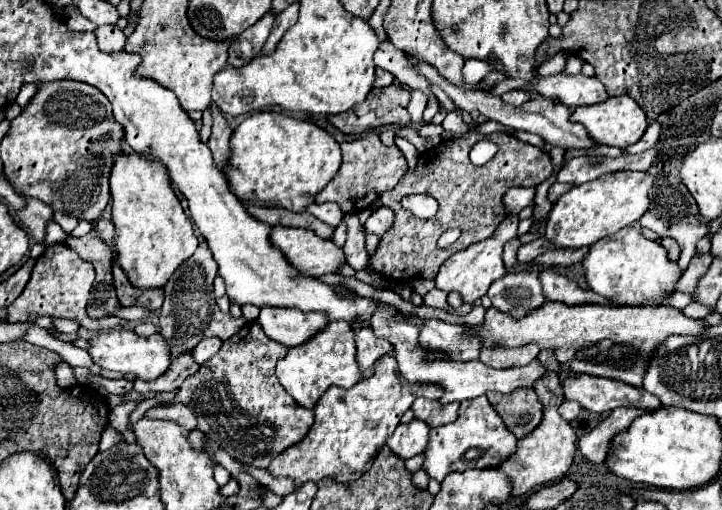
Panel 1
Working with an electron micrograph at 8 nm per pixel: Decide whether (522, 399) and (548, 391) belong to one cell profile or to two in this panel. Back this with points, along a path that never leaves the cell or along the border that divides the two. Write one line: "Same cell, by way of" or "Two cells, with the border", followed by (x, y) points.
Two cells, with the border (518, 439), (527, 437), (539, 426), (543, 419), (543, 403), (539, 400), (538, 394), (534, 389)

